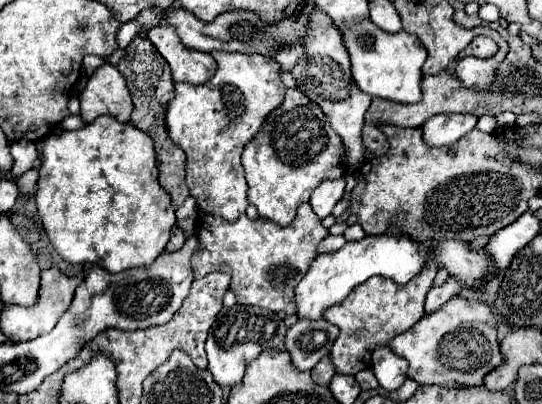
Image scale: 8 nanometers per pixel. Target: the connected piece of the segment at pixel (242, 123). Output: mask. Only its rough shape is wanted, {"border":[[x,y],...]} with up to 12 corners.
{"border":[[216,50],[176,84],[170,138],[198,208],[248,204],[242,148],[282,104],[272,58]]}

